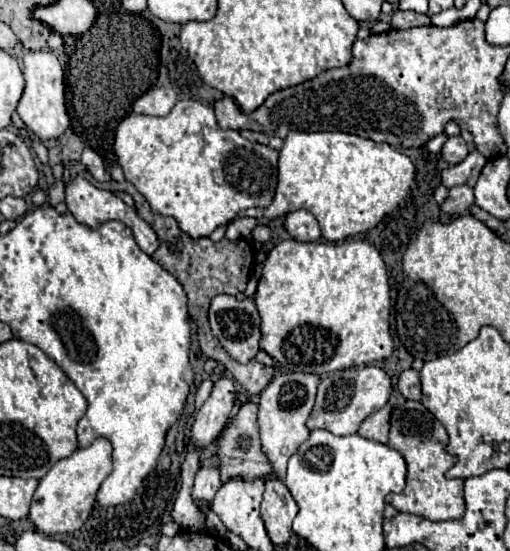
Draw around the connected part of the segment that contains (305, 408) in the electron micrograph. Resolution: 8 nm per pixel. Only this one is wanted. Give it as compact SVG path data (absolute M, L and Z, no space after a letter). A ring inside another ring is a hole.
M304 372L276 374L270 380L270 384L260 392L260 402L258 402L260 442L262 442L262 450L266 458L272 464L272 476L276 476L278 480L284 480L288 458L310 436L310 430L306 428L306 418L312 412L318 384L320 384L320 378L316 374L304 374Z

